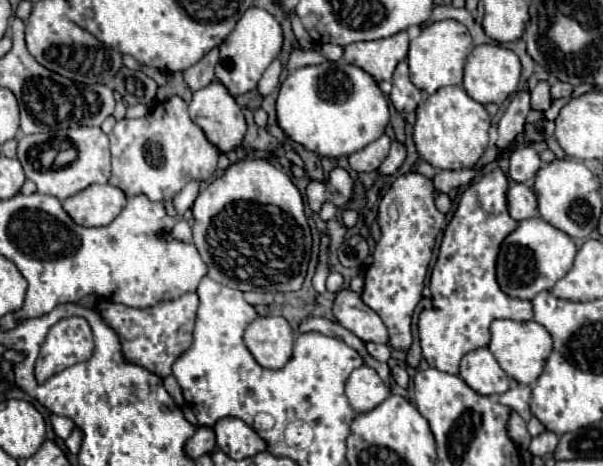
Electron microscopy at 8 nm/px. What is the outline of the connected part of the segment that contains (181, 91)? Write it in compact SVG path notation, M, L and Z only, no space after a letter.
M173 73L171 77L169 77L169 83L165 85L165 87L159 87L159 91L157 91L157 99L159 101L167 101L167 99L171 99L173 95L179 95L183 101L191 101L191 91L189 91L189 87L187 87L187 83L183 81L183 75L181 73Z

